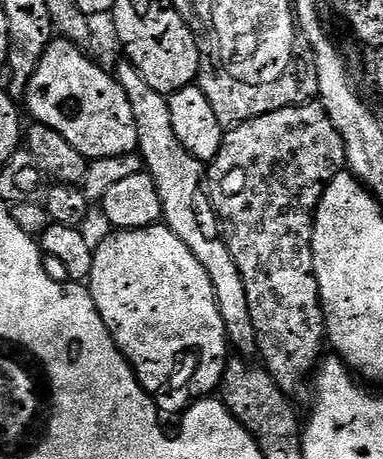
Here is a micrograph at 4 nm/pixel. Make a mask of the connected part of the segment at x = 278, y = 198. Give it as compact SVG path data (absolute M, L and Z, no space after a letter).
M310 102L291 108L279 106L274 112L228 127L223 133L221 150L205 172L205 191L219 217L223 241L245 282L249 315L253 317L253 330L257 330L258 359L283 393L292 398L298 398L306 390L307 379L312 379L325 356L327 327L323 321L323 303L319 301L311 243L315 210L329 182L344 171L346 163L345 142L337 126L333 126L322 103Z

